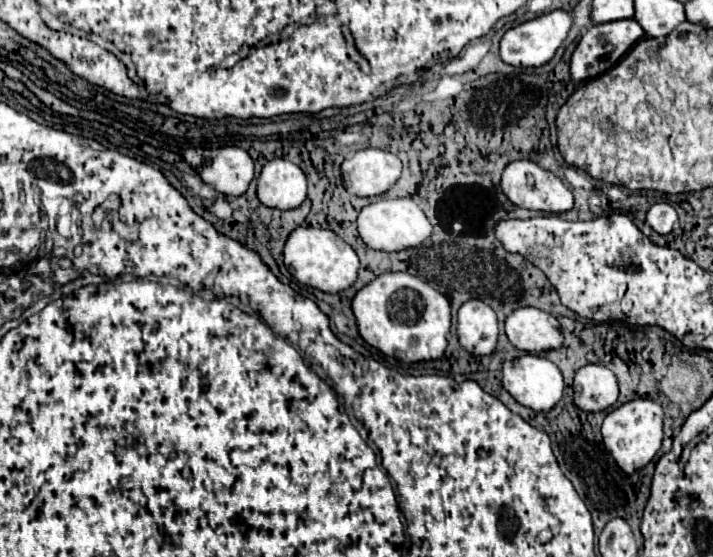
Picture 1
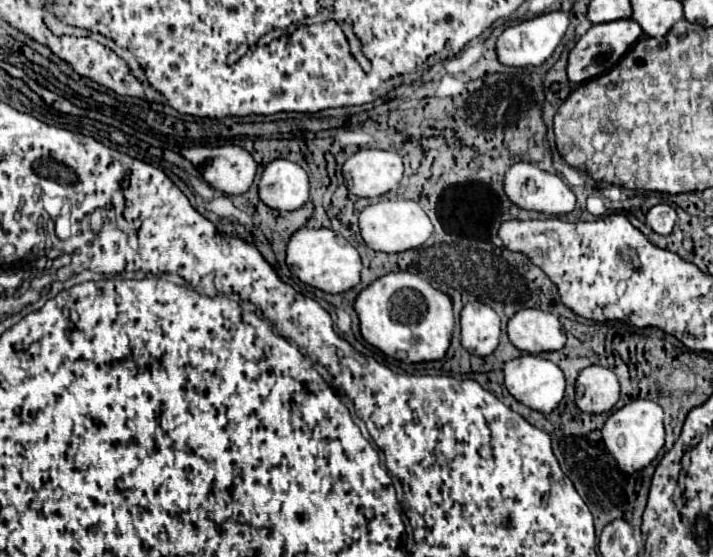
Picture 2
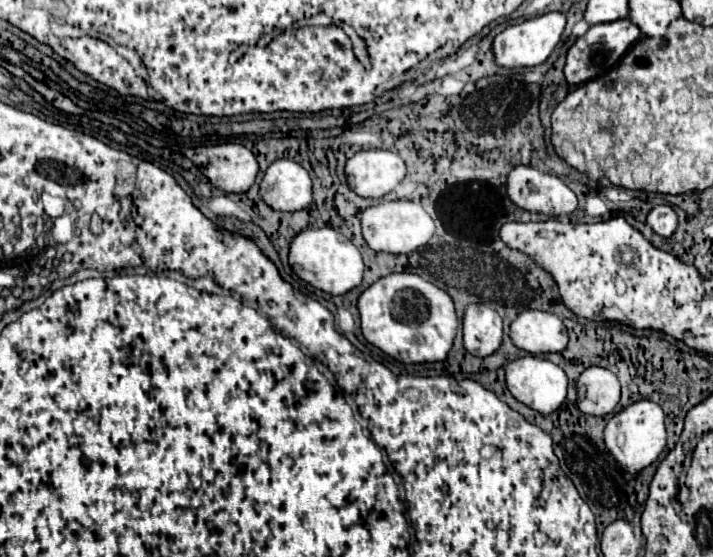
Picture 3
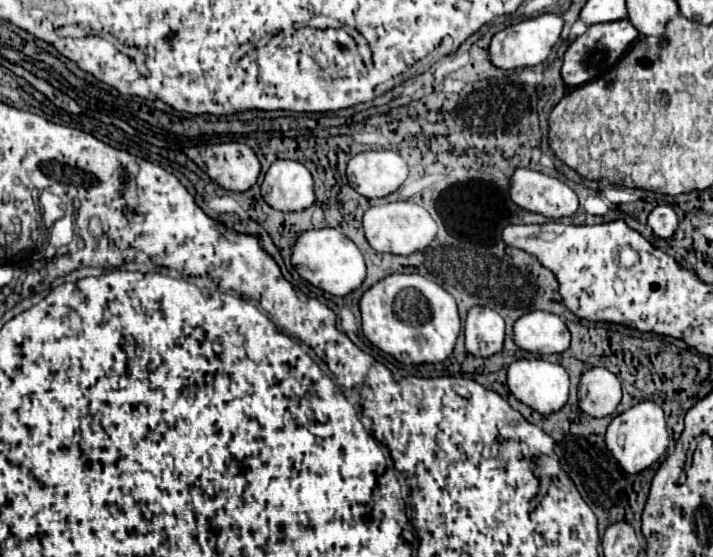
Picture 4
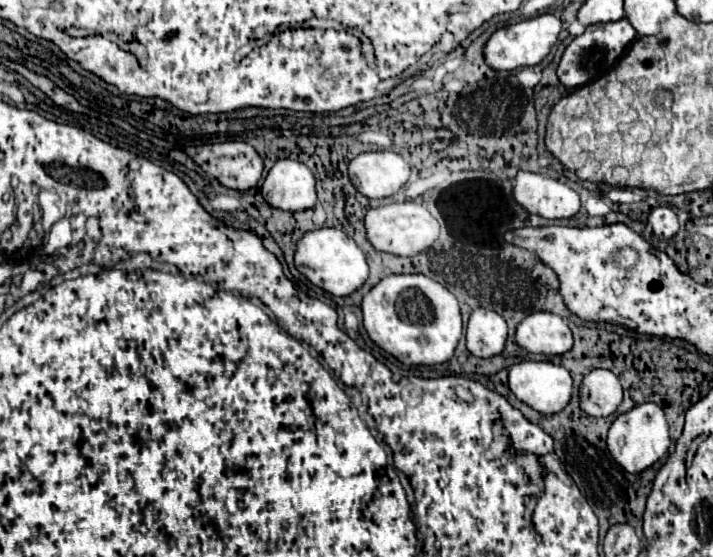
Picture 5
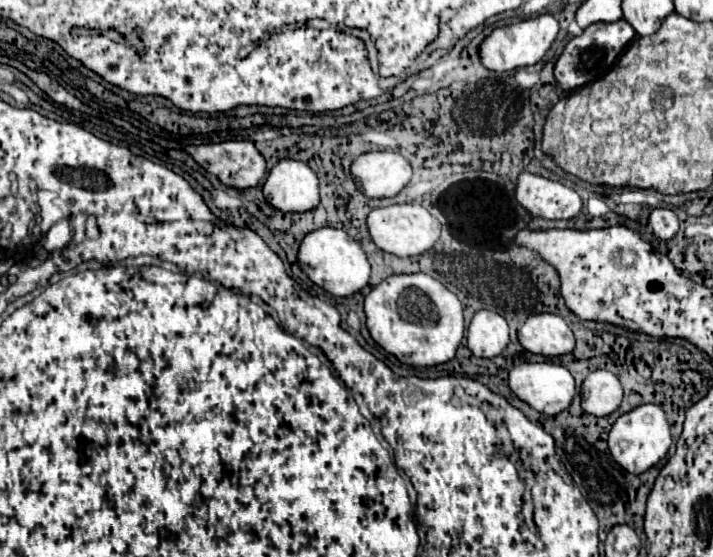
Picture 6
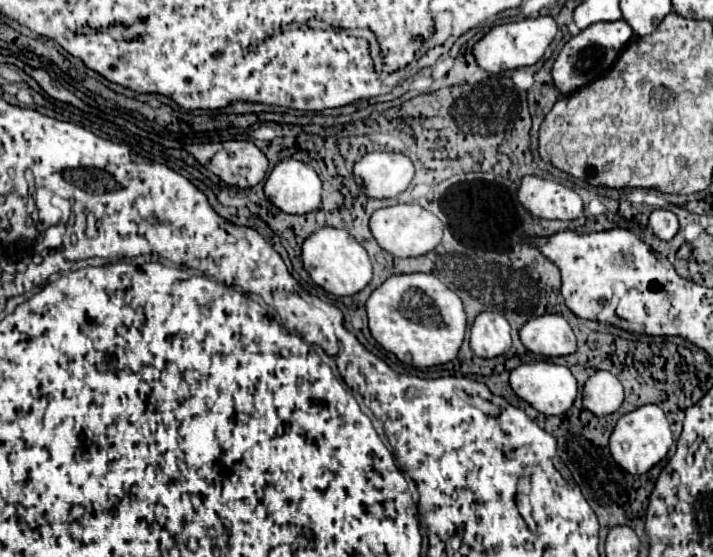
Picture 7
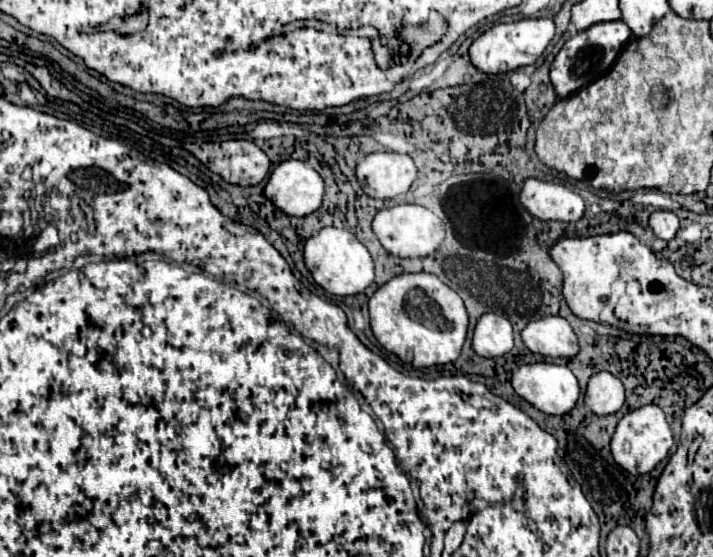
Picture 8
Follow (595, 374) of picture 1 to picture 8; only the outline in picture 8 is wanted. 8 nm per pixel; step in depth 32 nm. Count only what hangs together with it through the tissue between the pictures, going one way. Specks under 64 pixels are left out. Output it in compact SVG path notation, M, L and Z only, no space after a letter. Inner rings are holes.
M610 372L594 374L588 382L588 388L586 388L586 394L584 394L584 404L596 416L606 416L606 414L618 412L624 404L622 382Z

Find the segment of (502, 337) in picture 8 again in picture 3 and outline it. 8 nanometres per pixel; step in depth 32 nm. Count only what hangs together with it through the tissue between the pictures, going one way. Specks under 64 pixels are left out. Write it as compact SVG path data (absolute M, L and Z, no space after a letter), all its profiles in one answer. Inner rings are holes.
M470 304L462 318L464 348L474 356L490 356L502 342L502 320L484 304Z

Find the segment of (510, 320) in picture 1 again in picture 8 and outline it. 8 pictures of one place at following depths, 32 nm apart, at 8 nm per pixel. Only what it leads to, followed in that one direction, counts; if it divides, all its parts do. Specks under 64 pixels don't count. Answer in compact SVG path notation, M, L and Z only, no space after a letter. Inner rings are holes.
M544 316L528 322L522 330L522 342L530 352L552 358L578 352L576 334L562 316Z

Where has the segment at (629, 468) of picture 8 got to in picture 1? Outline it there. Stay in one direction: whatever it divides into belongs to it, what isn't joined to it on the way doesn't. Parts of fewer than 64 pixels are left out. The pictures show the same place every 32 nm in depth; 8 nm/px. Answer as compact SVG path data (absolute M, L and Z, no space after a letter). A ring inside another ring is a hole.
M648 398L630 400L606 414L602 422L604 446L624 472L632 474L644 468L656 456L658 448L662 446L662 416L662 406Z

